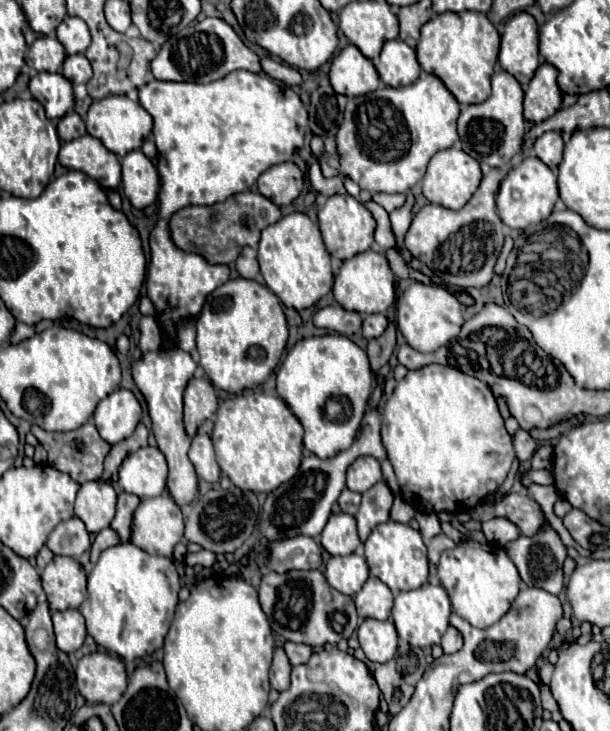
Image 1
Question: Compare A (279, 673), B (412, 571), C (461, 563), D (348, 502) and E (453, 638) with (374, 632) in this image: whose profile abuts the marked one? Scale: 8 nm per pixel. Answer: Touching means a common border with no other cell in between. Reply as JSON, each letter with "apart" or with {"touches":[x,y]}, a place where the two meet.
{"A":"apart","B":"apart","C":"apart","D":"apart","E":"apart"}

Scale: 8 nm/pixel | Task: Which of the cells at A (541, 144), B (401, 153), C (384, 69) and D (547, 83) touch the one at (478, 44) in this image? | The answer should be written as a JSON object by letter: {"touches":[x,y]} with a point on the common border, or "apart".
{"A":"apart","B":{"touches":[443,85]},"C":{"touches":[417,58]},"D":"apart"}

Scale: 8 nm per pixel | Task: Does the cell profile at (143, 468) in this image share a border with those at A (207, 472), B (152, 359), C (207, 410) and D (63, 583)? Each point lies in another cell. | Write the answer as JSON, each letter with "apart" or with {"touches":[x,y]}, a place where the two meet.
{"A":"apart","B":{"touches":[167,466]},"C":"apart","D":"apart"}

